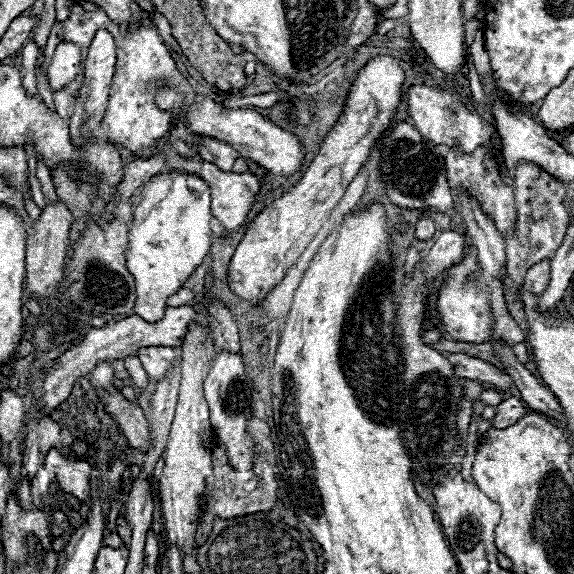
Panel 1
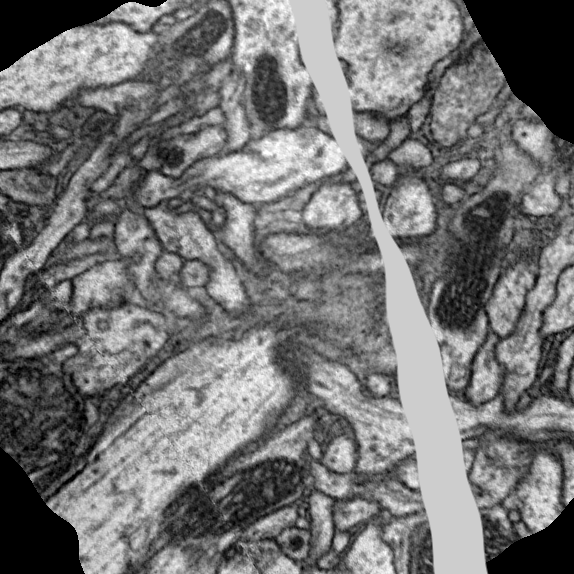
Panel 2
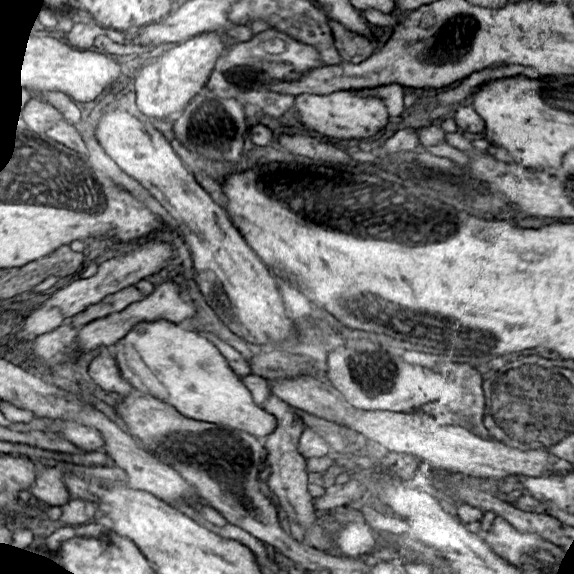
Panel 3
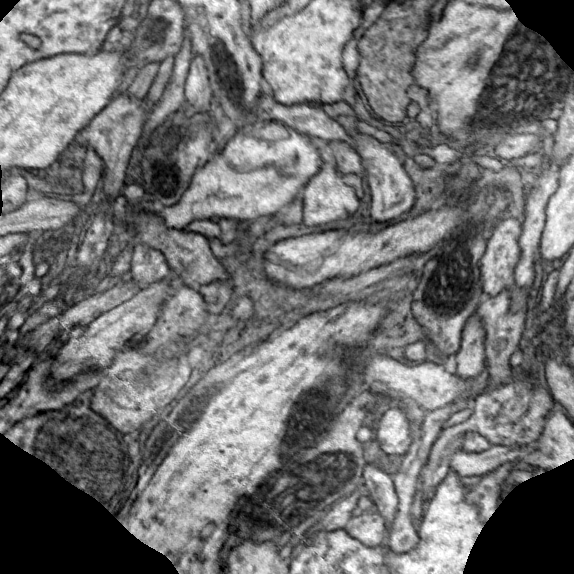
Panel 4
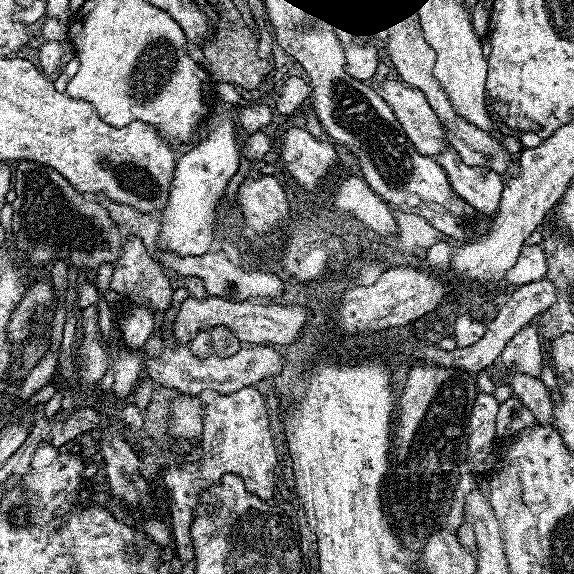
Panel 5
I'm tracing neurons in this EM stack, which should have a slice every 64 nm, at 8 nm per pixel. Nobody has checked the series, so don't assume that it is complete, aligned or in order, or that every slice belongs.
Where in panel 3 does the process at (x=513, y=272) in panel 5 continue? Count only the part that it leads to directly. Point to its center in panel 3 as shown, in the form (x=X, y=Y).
(x=354, y=46)

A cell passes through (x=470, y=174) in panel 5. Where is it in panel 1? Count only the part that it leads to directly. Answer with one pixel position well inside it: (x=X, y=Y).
(x=481, y=233)

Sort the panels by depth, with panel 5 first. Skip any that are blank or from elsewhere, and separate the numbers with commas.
5, 2, 4, 1, 3

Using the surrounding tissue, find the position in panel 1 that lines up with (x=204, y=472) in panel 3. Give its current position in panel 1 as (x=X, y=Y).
(x=70, y=276)

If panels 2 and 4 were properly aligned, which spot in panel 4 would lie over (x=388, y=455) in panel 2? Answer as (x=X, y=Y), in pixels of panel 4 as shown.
(x=439, y=423)

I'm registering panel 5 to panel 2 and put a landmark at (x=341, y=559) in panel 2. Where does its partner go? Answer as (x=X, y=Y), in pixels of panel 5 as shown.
(x=554, y=378)

